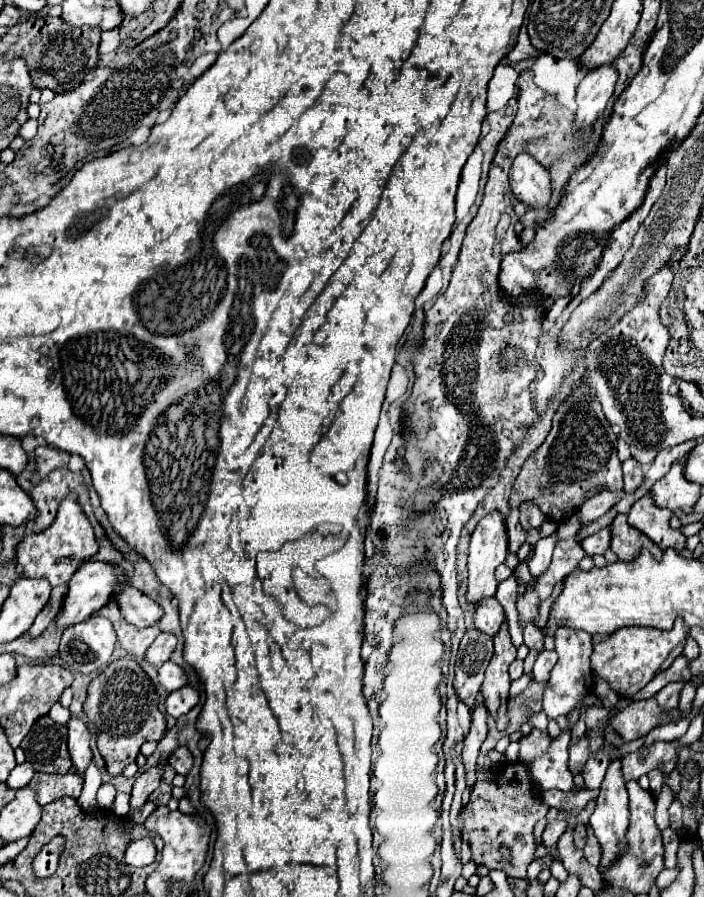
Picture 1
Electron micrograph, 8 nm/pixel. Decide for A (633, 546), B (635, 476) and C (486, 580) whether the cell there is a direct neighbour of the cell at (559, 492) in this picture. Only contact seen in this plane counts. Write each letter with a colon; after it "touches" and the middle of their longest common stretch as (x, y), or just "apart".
A: apart
B: touches (622, 475)
C: touches (506, 536)

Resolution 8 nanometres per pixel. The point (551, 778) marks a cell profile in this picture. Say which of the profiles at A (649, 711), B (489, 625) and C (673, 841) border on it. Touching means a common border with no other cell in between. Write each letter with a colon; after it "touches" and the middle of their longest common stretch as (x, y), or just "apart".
A: apart
B: apart
C: apart

